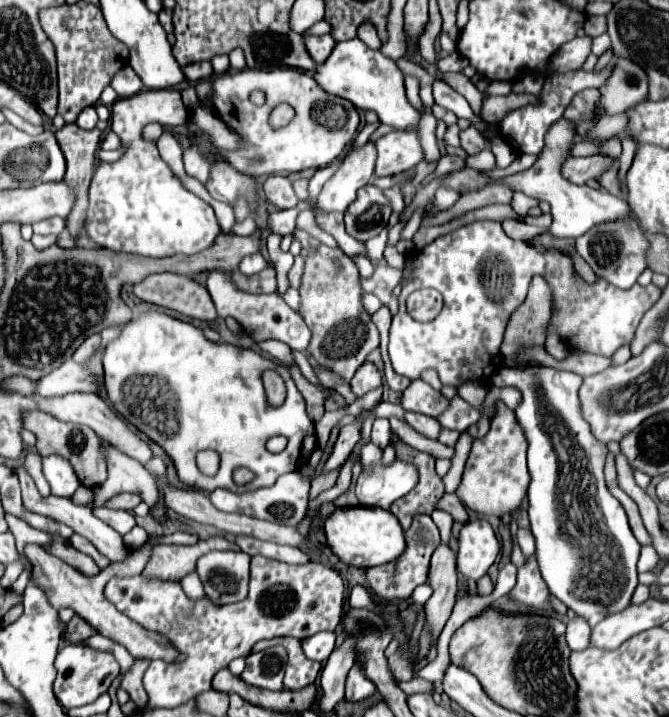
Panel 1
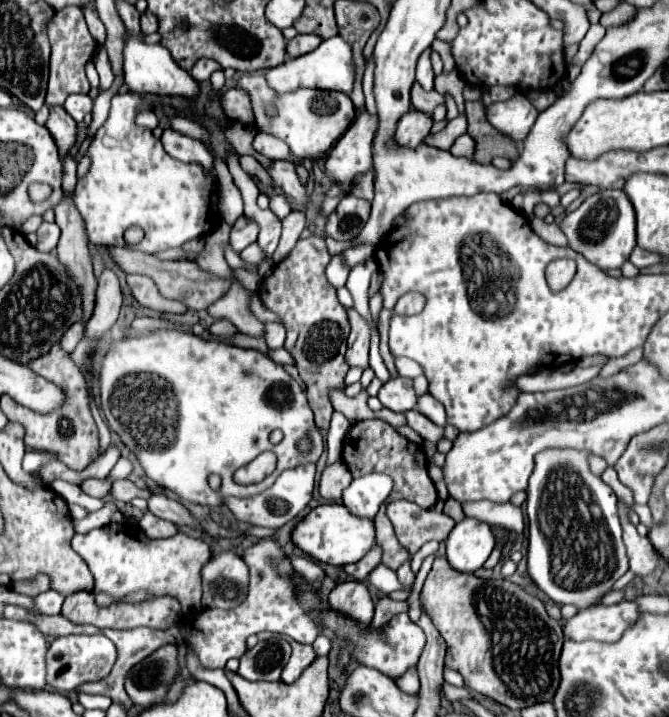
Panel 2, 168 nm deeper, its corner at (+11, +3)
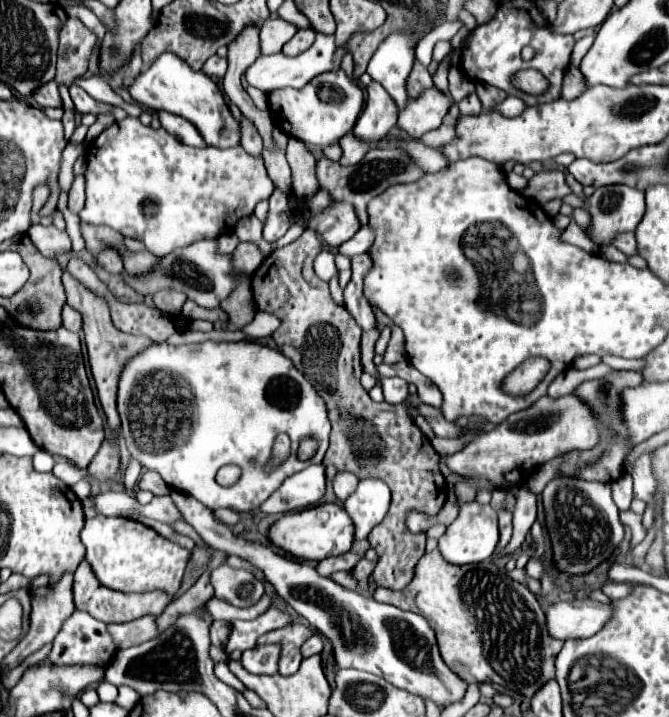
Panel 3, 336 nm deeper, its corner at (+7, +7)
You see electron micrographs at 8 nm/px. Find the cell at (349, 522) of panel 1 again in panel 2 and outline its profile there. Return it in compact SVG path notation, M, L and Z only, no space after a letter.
M323 504L313 508L301 522L297 522L291 532L291 542L307 556L323 564L345 566L361 560L369 552L369 548L375 544L375 530L371 520L363 520L349 514L343 504Z

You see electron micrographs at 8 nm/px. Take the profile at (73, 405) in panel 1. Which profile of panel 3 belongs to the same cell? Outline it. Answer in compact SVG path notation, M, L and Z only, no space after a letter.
M39 450L35 456L33 456L33 468L37 468L39 472L51 472L55 466L55 458L45 452L45 450Z

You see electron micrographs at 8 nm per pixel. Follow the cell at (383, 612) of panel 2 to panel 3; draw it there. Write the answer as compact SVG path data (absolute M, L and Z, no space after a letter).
M433 550L421 558L405 592L377 588L373 598L425 616L437 634L443 662L469 684L499 684L531 698L555 678L555 658L563 640L551 638L545 612L531 590L511 580L491 560L453 566L439 550Z

